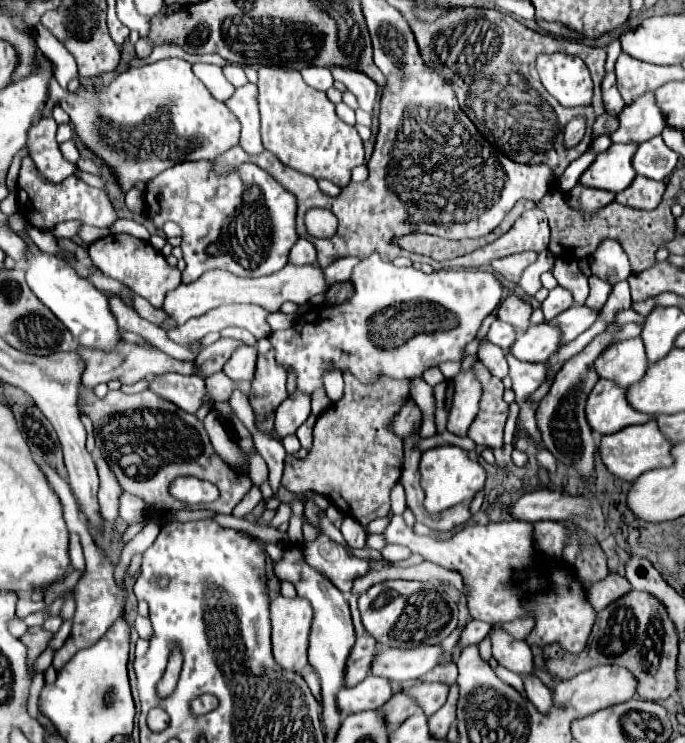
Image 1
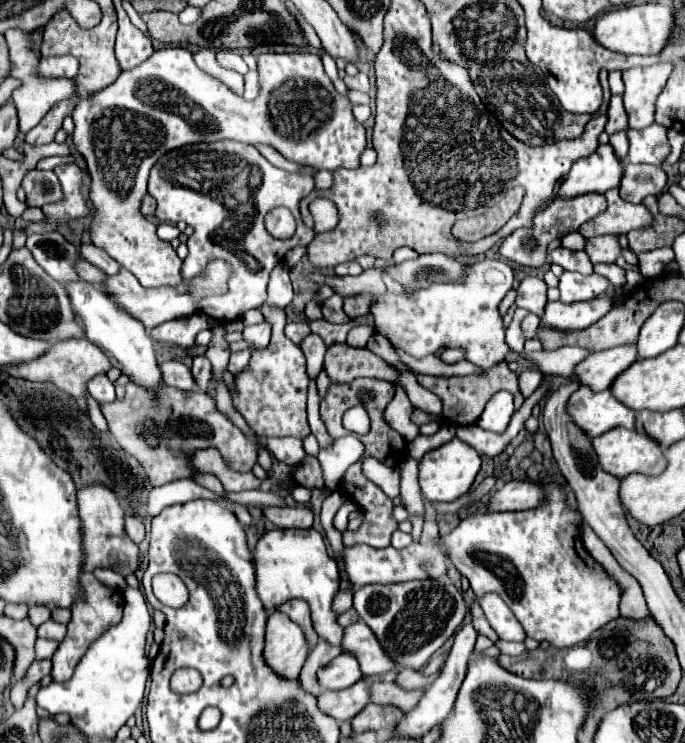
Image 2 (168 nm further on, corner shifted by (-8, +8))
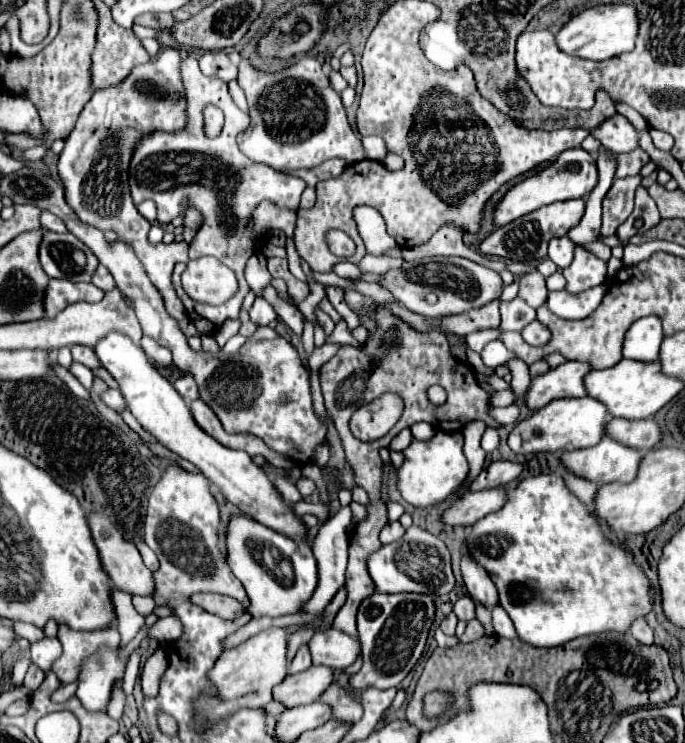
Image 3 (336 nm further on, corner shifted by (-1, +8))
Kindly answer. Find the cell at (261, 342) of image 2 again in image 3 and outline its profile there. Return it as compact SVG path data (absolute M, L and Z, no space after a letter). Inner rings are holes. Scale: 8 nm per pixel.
M256 298L250 308L250 318L260 326L268 326L272 320L276 320L276 312L264 298Z

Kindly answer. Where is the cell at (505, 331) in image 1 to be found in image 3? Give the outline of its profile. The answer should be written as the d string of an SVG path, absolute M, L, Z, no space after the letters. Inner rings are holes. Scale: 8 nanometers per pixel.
M534 320L534 322L530 322L530 324L522 330L522 338L524 338L530 346L544 346L544 344L548 344L548 340L550 340L550 330L548 330L544 324L540 324L538 320Z

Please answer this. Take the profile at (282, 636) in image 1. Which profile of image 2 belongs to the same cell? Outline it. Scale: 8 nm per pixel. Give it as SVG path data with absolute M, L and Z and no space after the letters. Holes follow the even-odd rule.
M275 610L267 620L265 660L283 678L299 678L309 656L309 642L303 628L285 612Z

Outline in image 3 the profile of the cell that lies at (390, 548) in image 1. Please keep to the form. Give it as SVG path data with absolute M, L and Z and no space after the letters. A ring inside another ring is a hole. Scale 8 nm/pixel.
M388 522L388 526L386 528L382 528L382 532L380 532L380 542L382 544L390 544L390 542L396 542L398 538L402 538L404 536L404 526L400 524L400 522Z

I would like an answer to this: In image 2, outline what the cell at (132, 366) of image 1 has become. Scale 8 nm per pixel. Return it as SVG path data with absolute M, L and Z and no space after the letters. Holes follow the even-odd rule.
M79 338L79 340L61 340L53 344L51 350L47 350L41 358L37 358L37 362L29 362L29 366L21 366L19 372L17 370L5 370L5 372L17 378L25 378L25 380L51 380L53 384L57 384L61 390L69 392L75 398L79 410L89 412L87 382L99 374L105 374L109 368L113 368L109 358L87 338Z

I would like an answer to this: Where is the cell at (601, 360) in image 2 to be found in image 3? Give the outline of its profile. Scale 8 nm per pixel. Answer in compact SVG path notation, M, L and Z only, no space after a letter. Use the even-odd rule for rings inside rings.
M564 362L562 366L550 368L540 376L532 376L532 382L524 394L524 404L530 410L540 410L556 398L582 398L586 390L582 386L582 376L590 370L586 362Z

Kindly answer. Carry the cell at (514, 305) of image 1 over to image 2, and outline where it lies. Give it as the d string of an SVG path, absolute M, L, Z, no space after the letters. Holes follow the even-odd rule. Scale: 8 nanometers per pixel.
M527 276L521 280L517 288L517 308L525 308L537 316L543 316L543 308L547 304L547 284L535 276Z

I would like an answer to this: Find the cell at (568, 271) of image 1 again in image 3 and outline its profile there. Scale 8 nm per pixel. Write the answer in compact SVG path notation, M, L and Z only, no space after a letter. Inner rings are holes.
M562 236L562 238L552 238L552 240L550 240L548 258L550 258L550 260L554 260L560 268L570 266L572 256L574 256L574 244L572 244L572 240L570 240L568 236Z

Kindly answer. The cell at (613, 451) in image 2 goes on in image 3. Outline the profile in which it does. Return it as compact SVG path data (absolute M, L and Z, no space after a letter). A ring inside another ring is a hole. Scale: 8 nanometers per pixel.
M606 436L592 448L572 450L560 456L560 464L570 474L578 474L580 478L596 484L632 482L636 478L640 460L642 452L622 446Z

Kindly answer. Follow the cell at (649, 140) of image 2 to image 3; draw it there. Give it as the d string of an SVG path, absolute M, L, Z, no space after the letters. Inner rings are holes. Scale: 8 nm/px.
M614 114L614 116L602 120L596 128L590 130L590 134L604 148L608 148L616 154L632 152L634 148L638 148L638 132L622 114Z

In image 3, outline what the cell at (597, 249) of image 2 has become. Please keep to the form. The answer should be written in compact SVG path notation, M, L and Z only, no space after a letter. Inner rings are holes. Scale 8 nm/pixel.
M628 176L622 180L614 180L602 202L602 236L610 236L616 228L632 214L634 208L634 192L640 186L640 176Z

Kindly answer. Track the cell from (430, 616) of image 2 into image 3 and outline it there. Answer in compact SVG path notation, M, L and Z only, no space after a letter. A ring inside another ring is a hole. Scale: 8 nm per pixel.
M376 592L358 610L358 634L364 664L350 676L350 688L398 688L422 656L428 630L434 622L434 600L426 594L382 594Z

